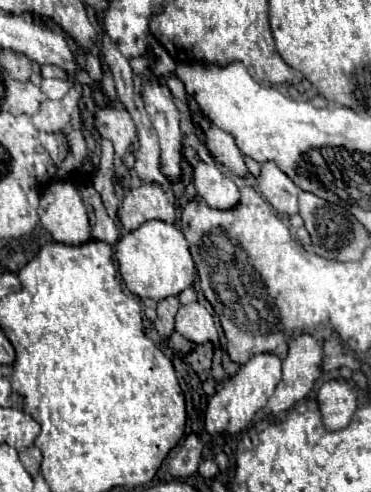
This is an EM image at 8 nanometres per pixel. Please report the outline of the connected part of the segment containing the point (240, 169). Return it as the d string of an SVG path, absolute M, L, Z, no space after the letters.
M197 116L197 120L199 120L199 126L203 128L203 132L207 136L207 146L213 152L215 160L221 162L221 164L225 164L233 174L247 176L249 170L247 170L247 166L243 162L243 156L241 156L241 152L239 152L239 148L235 144L233 136L229 132L223 132L221 128L209 124L201 116Z

